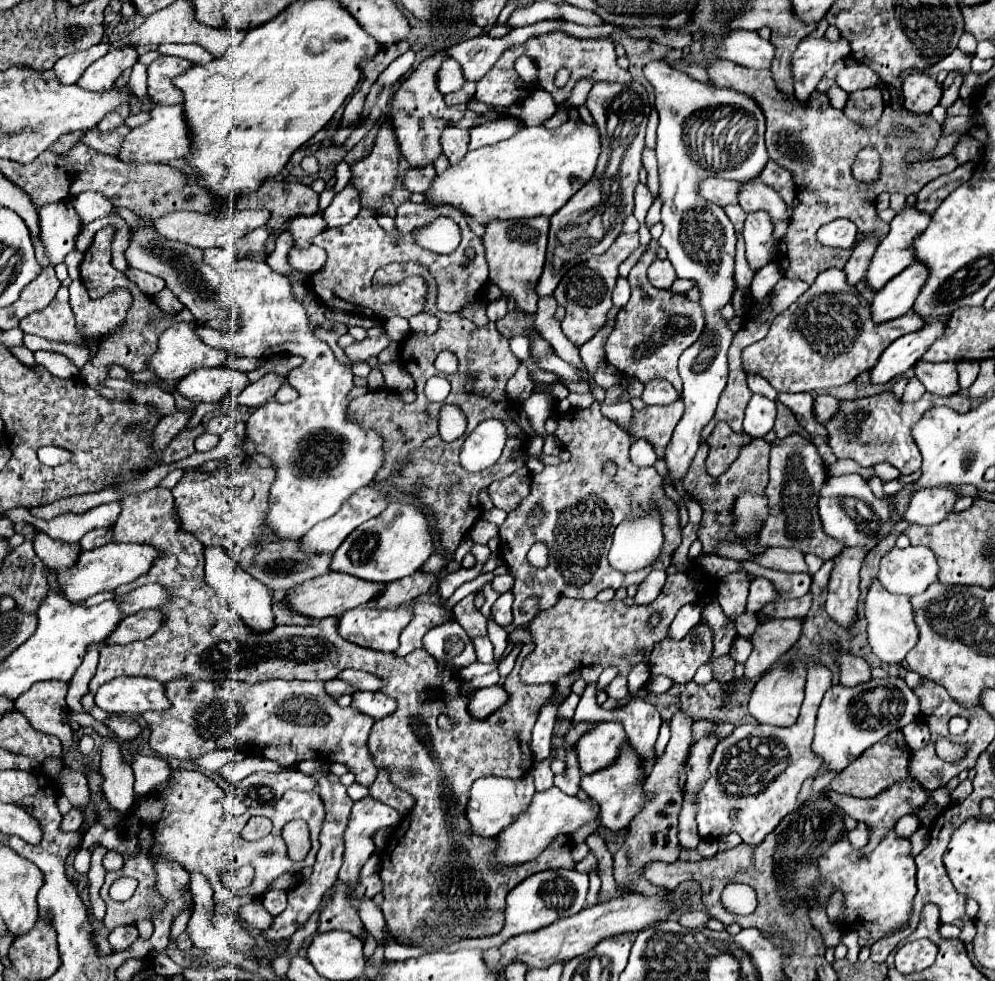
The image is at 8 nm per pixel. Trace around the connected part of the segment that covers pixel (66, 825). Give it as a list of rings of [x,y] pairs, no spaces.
[[[72,808],[71,811],[63,817],[60,829],[63,832],[78,831],[83,820],[83,814],[80,813],[76,808]]]

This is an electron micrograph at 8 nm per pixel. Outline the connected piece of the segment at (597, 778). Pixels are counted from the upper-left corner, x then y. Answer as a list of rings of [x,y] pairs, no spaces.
[[[626,745],[622,749],[620,757],[616,759],[616,763],[612,767],[608,767],[606,771],[596,771],[594,775],[582,777],[580,787],[592,801],[598,803],[602,827],[606,827],[610,831],[622,831],[622,829],[626,829],[626,823],[630,823],[630,819],[642,809],[642,785],[638,785],[638,781],[640,781],[638,755],[634,753],[634,749],[630,745]]]

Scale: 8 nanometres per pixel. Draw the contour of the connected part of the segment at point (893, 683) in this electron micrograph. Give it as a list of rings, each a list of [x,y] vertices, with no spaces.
[[[882,677],[866,681],[858,687],[830,687],[822,699],[816,721],[816,735],[812,751],[822,759],[822,767],[832,773],[846,769],[870,745],[880,741],[892,731],[900,731],[920,715],[920,701],[914,691],[900,677]]]

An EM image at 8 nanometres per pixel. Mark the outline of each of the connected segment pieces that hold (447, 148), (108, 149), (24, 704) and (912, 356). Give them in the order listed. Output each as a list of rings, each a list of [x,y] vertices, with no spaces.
[[[446,127],[440,137],[440,145],[450,163],[458,163],[462,155],[468,151],[468,131],[458,127]]]
[[[120,125],[116,127],[114,131],[108,131],[108,133],[100,133],[98,127],[94,129],[88,129],[84,135],[82,135],[82,143],[86,143],[88,147],[100,151],[100,153],[108,153],[108,155],[114,155],[118,143],[122,141],[122,135],[126,135],[126,131],[130,131],[128,125]]]
[[[62,681],[34,683],[26,695],[20,695],[16,699],[14,707],[26,715],[30,723],[34,723],[34,729],[56,735],[62,741],[62,747],[70,749],[74,745],[74,731],[70,725],[62,725],[62,719],[68,715],[64,701],[66,691],[68,683]]]
[[[946,321],[930,323],[922,327],[922,331],[904,335],[902,339],[896,339],[892,345],[888,345],[876,365],[870,369],[870,381],[876,385],[884,385],[914,367],[926,347],[930,347],[930,341],[934,343],[934,339],[944,331],[944,325]]]

